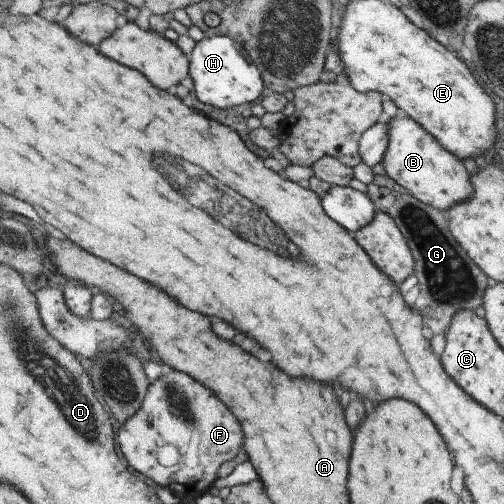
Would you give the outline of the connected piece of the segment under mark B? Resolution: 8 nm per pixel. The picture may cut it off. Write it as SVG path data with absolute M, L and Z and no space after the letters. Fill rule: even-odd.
M404 118L389 120L389 145L383 162L387 175L400 187L410 191L420 202L439 211L449 210L454 205L473 197L473 186L465 164L448 152L415 120Z

